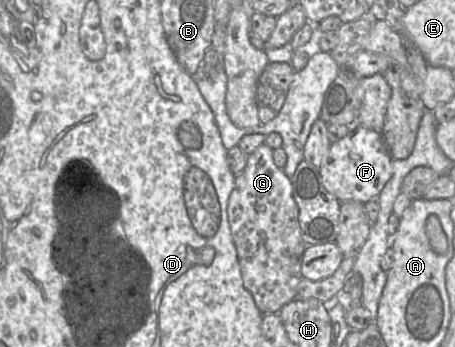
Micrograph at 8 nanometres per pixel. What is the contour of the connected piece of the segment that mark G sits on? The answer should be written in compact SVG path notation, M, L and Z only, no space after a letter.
M263 143L258 146L256 150L254 150L251 154L248 155L245 168L241 173L235 176L235 186L229 196L227 214L233 241L237 250L244 287L251 293L256 306L263 314L278 314L285 304L298 297L298 285L303 277L301 274L302 256L308 244L303 240L302 231L299 225L298 207L292 195L291 180L287 177L282 168L278 168L275 165L273 160L273 149L266 143Z

